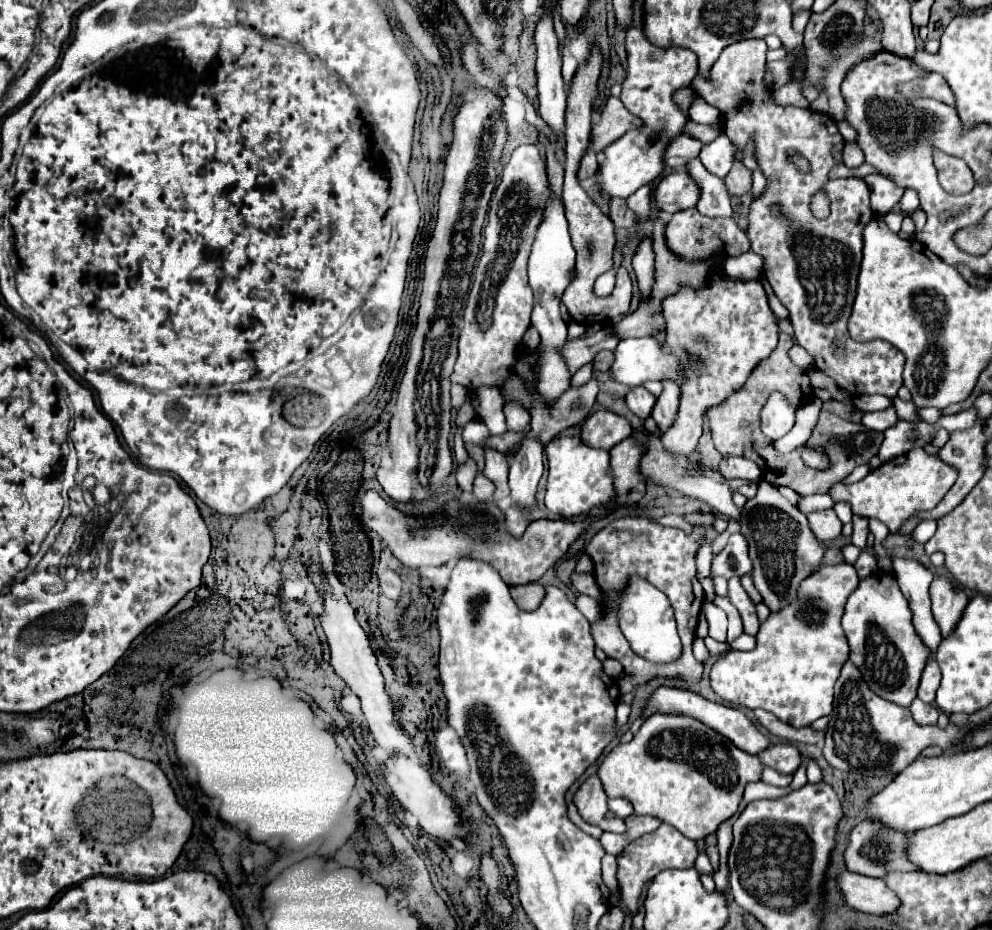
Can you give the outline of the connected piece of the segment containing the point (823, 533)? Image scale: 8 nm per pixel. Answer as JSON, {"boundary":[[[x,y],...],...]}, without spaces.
{"boundary":[[[833,508],[821,510],[821,512],[811,512],[807,518],[811,524],[811,530],[815,532],[815,536],[821,542],[835,540],[841,534],[843,524],[841,524],[841,520],[837,520],[837,514],[833,512]]]}

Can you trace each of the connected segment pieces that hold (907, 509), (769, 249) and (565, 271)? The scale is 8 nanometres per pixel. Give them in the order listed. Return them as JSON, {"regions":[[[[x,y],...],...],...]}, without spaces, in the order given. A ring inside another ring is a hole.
{"regions":[[[[923,448],[910,450],[903,456],[897,456],[877,470],[869,472],[863,480],[855,484],[835,484],[829,494],[835,502],[845,500],[851,504],[853,512],[865,518],[879,518],[889,526],[891,532],[897,532],[909,518],[913,518],[919,512],[933,510],[941,498],[947,494],[947,490],[955,484],[957,470],[955,466],[943,462],[939,456],[927,454]]],[[[759,38],[733,42],[721,52],[717,62],[713,64],[709,80],[695,76],[691,84],[691,88],[705,102],[717,106],[723,112],[723,132],[735,142],[737,158],[741,158],[745,144],[749,140],[755,140],[755,146],[757,146],[755,156],[757,156],[759,168],[763,170],[767,178],[767,190],[763,192],[763,196],[753,198],[751,202],[749,230],[747,230],[747,236],[751,240],[751,250],[763,256],[763,276],[771,284],[781,304],[789,310],[789,318],[795,328],[795,340],[799,346],[803,346],[813,356],[815,368],[835,378],[839,386],[849,390],[853,396],[883,394],[883,396],[895,398],[897,390],[903,386],[901,374],[905,366],[905,356],[895,346],[881,342],[881,340],[873,340],[867,344],[853,342],[847,332],[847,318],[851,314],[851,306],[853,306],[853,298],[857,290],[859,266],[863,258],[863,228],[875,218],[871,204],[869,204],[869,186],[865,184],[863,178],[839,178],[839,180],[827,178],[831,168],[843,162],[845,140],[837,130],[837,122],[831,116],[817,114],[813,110],[777,106],[771,98],[771,92],[767,90],[763,82],[765,52],[767,52],[767,44],[765,40],[759,40]],[[789,150],[795,150],[797,154],[807,158],[813,170],[809,174],[799,174],[797,170],[791,170],[791,164],[787,162]],[[819,188],[825,188],[831,200],[831,214],[825,220],[817,220],[809,208],[811,196]]],[[[551,192],[549,206],[545,208],[545,218],[537,230],[537,238],[533,244],[533,252],[529,256],[529,284],[535,292],[535,308],[533,308],[533,326],[541,334],[541,348],[539,348],[539,382],[537,390],[545,404],[555,404],[563,392],[571,388],[571,372],[561,358],[561,346],[567,342],[567,324],[561,320],[559,304],[565,288],[571,284],[571,272],[575,268],[575,248],[571,244],[567,232],[567,218],[563,210],[563,202]]]]}

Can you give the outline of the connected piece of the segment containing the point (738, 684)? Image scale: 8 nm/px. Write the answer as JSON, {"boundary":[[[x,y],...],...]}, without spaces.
{"boundary":[[[851,564],[837,566],[821,566],[817,574],[811,574],[801,582],[801,590],[797,602],[791,602],[781,614],[771,614],[757,632],[757,646],[751,652],[729,650],[719,656],[715,666],[711,668],[711,688],[725,700],[735,706],[743,706],[749,710],[763,708],[773,712],[781,722],[787,722],[795,728],[809,726],[821,716],[829,716],[833,710],[833,694],[835,680],[839,678],[843,662],[849,658],[849,646],[845,632],[841,628],[841,616],[847,596],[857,588],[859,577]]]}

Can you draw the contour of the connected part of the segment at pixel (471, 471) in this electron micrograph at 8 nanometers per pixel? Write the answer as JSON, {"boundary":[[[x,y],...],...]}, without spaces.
{"boundary":[[[469,456],[469,458],[465,460],[465,464],[461,464],[461,466],[457,468],[457,484],[459,484],[461,490],[471,492],[471,482],[473,482],[475,474],[477,474],[477,464],[475,464],[475,460]]]}

